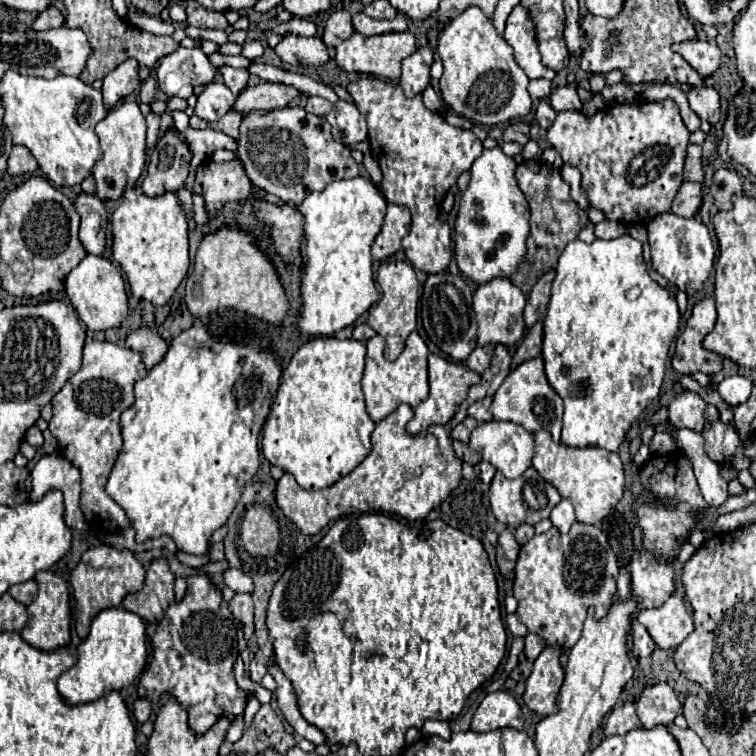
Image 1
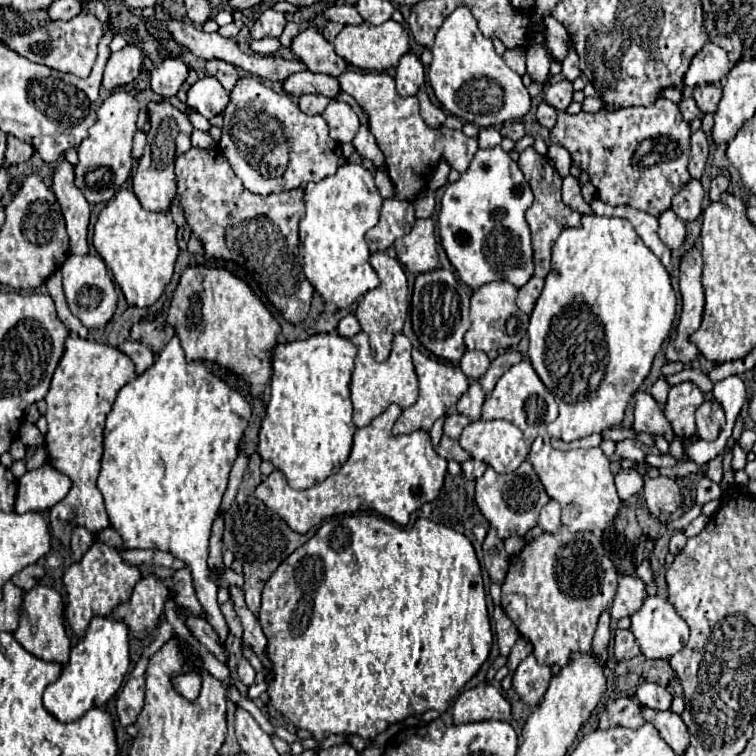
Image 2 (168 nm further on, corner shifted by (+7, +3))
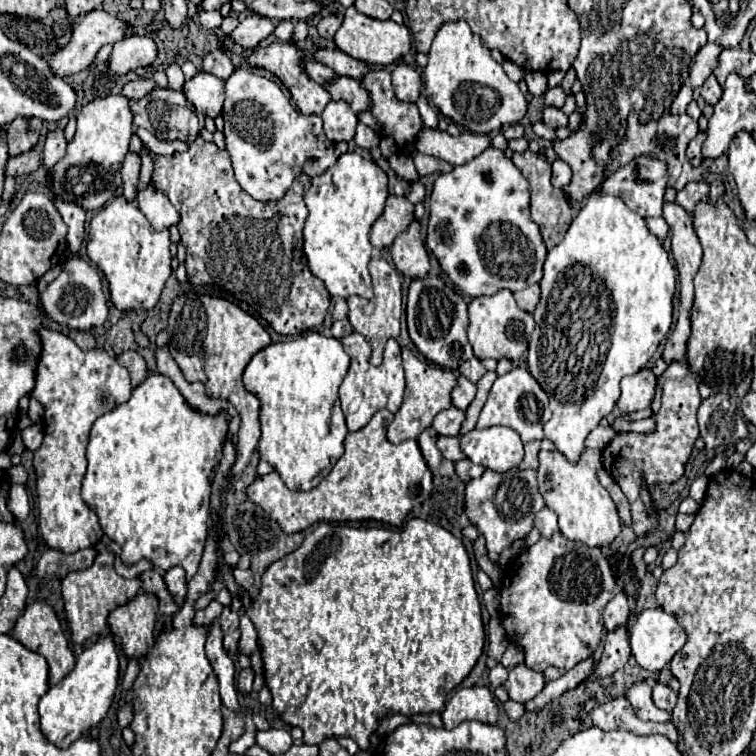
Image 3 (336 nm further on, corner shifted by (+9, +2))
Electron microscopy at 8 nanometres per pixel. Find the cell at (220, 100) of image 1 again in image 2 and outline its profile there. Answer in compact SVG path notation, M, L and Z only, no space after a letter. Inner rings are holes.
M203 77L187 91L187 105L201 113L205 119L211 119L225 111L229 103L229 93L215 77Z

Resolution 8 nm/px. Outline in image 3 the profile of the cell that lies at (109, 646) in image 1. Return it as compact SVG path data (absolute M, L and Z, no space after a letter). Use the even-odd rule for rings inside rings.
M101 636L89 648L85 648L75 662L75 668L39 700L41 730L49 742L59 748L71 746L77 738L89 732L91 726L99 724L115 696L119 680L119 656L111 636Z

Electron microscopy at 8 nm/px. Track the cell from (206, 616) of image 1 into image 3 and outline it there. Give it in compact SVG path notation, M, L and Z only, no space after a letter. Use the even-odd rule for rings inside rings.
M175 566L171 570L165 572L165 584L169 588L169 592L173 594L173 600L177 606L183 606L185 602L185 594L187 594L187 580L185 580L185 570L181 566Z

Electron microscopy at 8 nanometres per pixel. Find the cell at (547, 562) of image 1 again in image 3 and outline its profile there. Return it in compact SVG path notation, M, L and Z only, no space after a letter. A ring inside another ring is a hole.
M561 532L551 538L541 538L537 544L525 548L507 568L501 588L501 624L511 642L523 646L525 664L531 670L545 670L549 666L571 670L581 660L589 658L603 636L603 608L615 596L613 572L599 548L589 548L581 542L567 540Z

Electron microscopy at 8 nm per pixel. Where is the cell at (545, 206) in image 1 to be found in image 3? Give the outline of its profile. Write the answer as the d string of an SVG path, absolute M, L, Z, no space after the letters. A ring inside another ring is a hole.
M525 150L521 154L513 154L513 162L531 186L531 220L539 226L539 232L543 236L547 250L551 250L565 236L569 222L573 220L573 210L569 208L563 190L559 190L551 184L551 164L545 160L543 154L533 154L533 152Z

